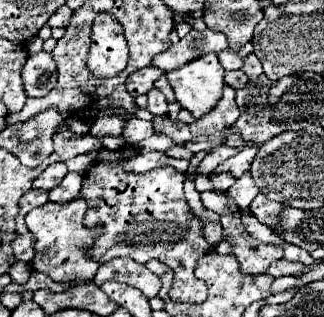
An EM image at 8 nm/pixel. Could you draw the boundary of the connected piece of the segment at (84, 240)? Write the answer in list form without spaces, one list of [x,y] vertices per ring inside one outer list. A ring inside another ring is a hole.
[[[74,198],[66,206],[48,202],[46,206],[36,208],[36,212],[30,212],[26,216],[26,226],[36,236],[36,256],[32,260],[32,268],[36,268],[36,272],[48,274],[56,282],[90,282],[92,276],[96,276],[100,264],[88,260],[84,256],[84,250],[94,242],[94,236],[100,232],[100,228],[88,230],[82,224],[84,212],[86,212],[84,200]]]

